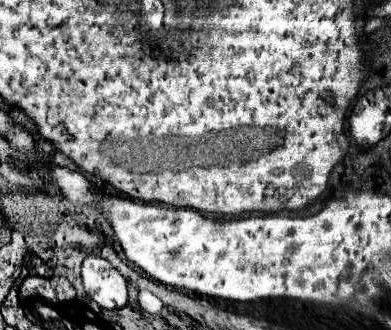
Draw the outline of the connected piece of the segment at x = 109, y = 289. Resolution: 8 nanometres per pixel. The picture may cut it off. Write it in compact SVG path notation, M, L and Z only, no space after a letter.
M88 256L82 262L82 282L86 294L106 310L118 310L128 304L128 282L100 256Z

